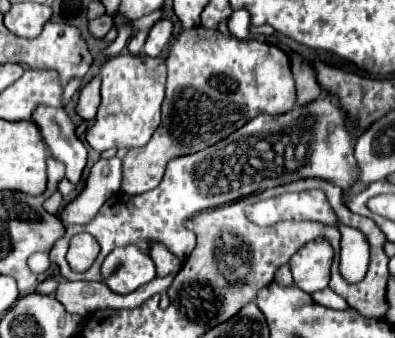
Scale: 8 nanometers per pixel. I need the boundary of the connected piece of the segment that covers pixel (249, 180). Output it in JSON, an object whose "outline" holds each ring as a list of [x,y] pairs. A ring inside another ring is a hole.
{"outline":[[[323,93],[319,99],[295,105],[283,115],[261,113],[217,145],[173,159],[167,165],[167,173],[159,187],[133,197],[127,193],[113,195],[91,223],[67,225],[65,237],[53,245],[49,257],[59,265],[61,275],[69,281],[103,281],[99,269],[105,255],[109,255],[111,249],[129,243],[135,243],[149,253],[149,241],[159,241],[165,243],[173,255],[185,261],[196,246],[195,233],[185,227],[185,221],[203,209],[213,209],[297,179],[323,179],[347,193],[359,177],[361,171],[355,159],[355,123],[341,109],[341,103],[333,93]],[[83,231],[97,239],[101,251],[87,271],[77,273],[69,267],[65,255],[69,239]]]}

